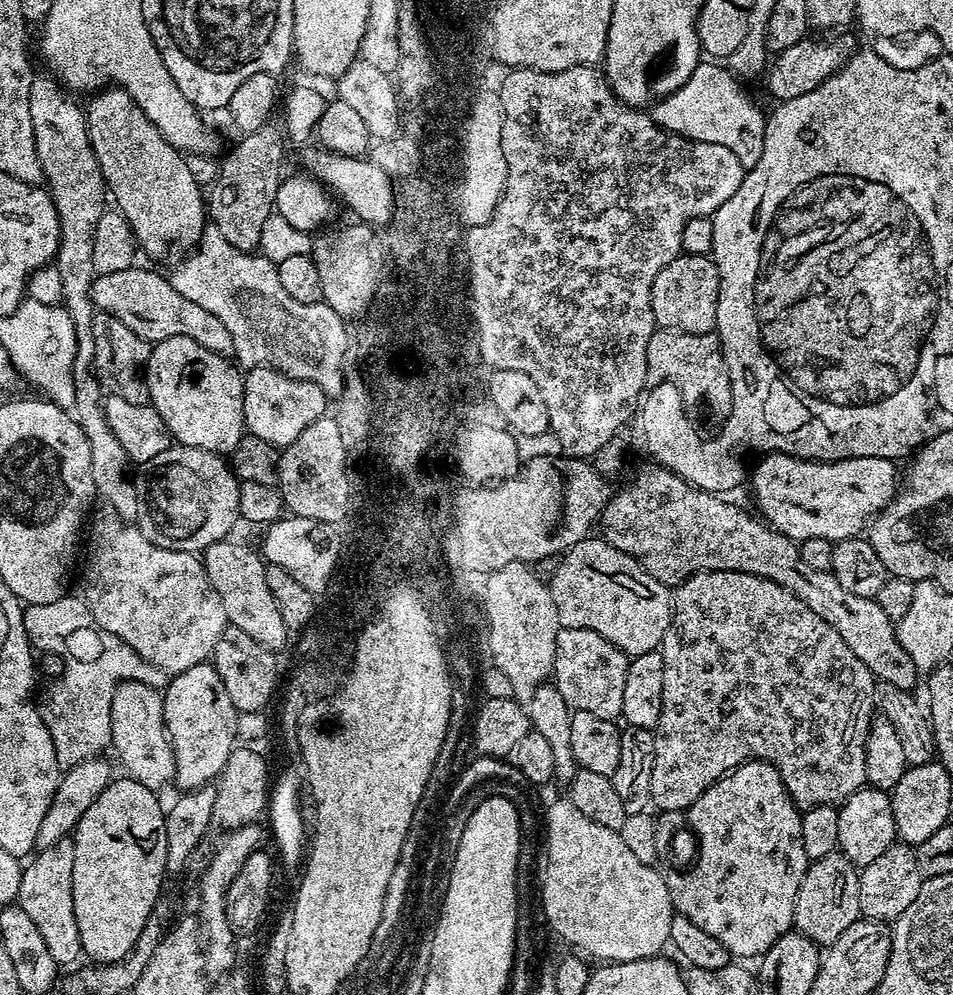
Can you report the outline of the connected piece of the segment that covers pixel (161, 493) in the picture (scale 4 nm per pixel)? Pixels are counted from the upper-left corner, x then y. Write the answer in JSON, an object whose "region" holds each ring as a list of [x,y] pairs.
{"region":[[[181,443],[169,445],[137,469],[134,482],[139,496],[136,527],[151,544],[164,549],[202,552],[214,541],[225,539],[242,516],[241,481],[219,453]]]}

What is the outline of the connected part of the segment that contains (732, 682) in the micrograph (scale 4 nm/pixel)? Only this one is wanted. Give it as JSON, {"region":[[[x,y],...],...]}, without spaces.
{"region":[[[705,572],[693,576],[687,581],[686,588],[690,591],[684,597],[677,599],[674,604],[672,621],[664,635],[662,651],[664,654],[664,677],[662,678],[662,714],[654,729],[654,754],[652,755],[652,773],[650,774],[651,807],[660,812],[684,812],[700,797],[715,780],[721,780],[726,772],[744,763],[746,760],[767,760],[774,765],[792,803],[797,808],[813,808],[823,804],[841,805],[848,800],[859,788],[865,787],[866,774],[866,742],[868,731],[874,719],[874,711],[878,704],[878,681],[872,672],[842,642],[842,634],[830,626],[802,598],[798,598],[790,590],[778,586],[778,582],[770,582],[766,578],[758,578],[745,572]]]}

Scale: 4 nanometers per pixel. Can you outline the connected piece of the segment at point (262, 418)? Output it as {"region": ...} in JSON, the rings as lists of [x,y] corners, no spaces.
{"region":[[[256,366],[251,371],[244,376],[244,426],[251,435],[277,446],[287,446],[325,415],[324,407],[330,400],[314,382],[290,378],[267,366]]]}

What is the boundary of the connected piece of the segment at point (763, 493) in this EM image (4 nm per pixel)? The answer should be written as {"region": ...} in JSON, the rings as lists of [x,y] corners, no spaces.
{"region":[[[769,452],[750,472],[752,492],[760,506],[759,515],[776,531],[791,540],[810,538],[851,540],[892,503],[898,492],[893,461],[873,456],[849,460],[803,460],[784,452]]]}

